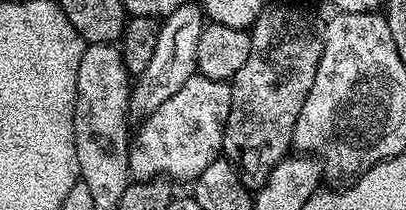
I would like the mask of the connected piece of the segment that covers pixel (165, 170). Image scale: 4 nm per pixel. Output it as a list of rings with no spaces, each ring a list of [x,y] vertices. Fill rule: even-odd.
[[[202,74],[191,76],[176,95],[162,103],[150,116],[141,120],[139,131],[135,132],[130,148],[130,172],[139,180],[157,177],[170,179],[197,179],[204,169],[219,160],[222,153],[223,131],[231,110],[231,89],[227,82],[210,80]]]

